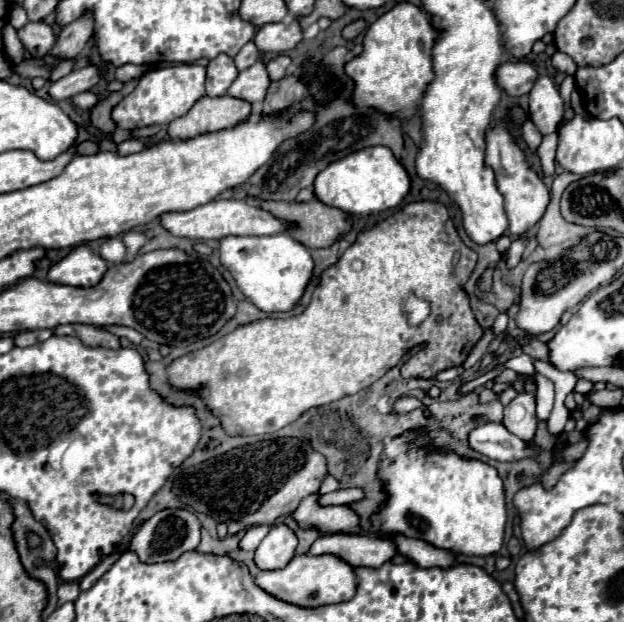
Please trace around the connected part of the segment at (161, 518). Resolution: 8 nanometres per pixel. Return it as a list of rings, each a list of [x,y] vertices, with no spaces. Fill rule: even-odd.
[[[165,508],[165,510],[159,510],[155,516],[151,516],[147,522],[141,524],[139,532],[131,540],[129,550],[137,552],[141,562],[149,562],[149,564],[151,562],[177,560],[177,556],[181,556],[181,552],[197,548],[199,530],[201,530],[201,524],[199,524],[199,520],[193,512],[189,512],[185,508]]]

